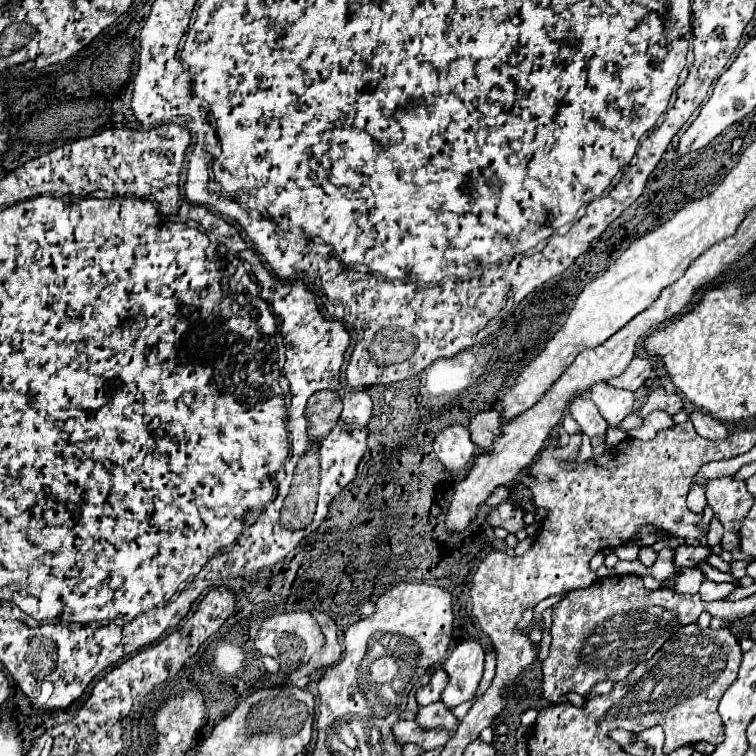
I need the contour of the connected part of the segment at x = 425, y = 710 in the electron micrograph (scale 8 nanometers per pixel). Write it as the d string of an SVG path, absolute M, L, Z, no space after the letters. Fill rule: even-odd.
M429 704L429 706L419 706L415 720L423 726L423 728L435 728L435 726L443 726L445 730L451 730L451 734L457 728L457 718L441 704Z

